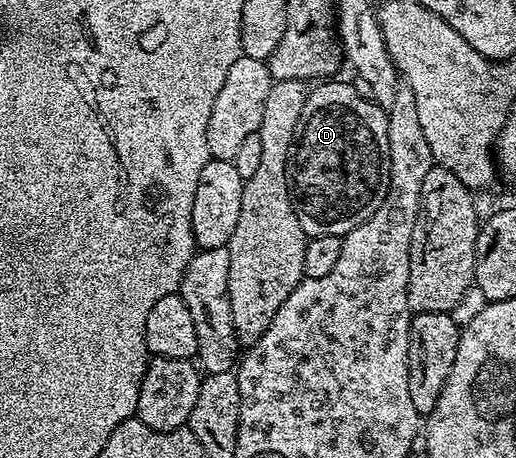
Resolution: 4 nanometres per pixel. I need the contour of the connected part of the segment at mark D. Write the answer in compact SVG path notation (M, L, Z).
M323 81L307 93L301 121L297 121L295 141L287 162L287 182L291 188L291 202L295 204L297 221L308 237L312 235L349 234L385 201L389 181L389 125L387 113L373 99L361 97L350 82Z

